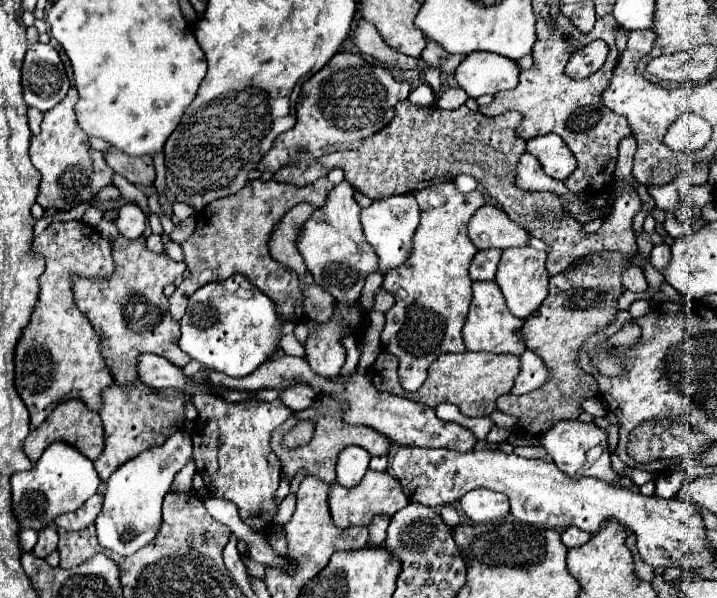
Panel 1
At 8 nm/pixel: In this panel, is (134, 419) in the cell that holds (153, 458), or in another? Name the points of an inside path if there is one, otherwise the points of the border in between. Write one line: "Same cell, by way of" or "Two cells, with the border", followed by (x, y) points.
Two cells, with the border (103, 484), (126, 461), (138, 457), (138, 455), (152, 447), (161, 447), (168, 437), (171, 437), (176, 431), (185, 428)

